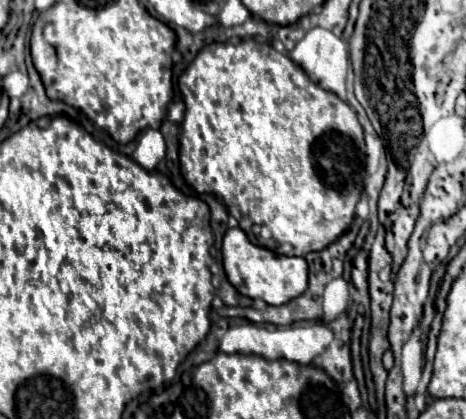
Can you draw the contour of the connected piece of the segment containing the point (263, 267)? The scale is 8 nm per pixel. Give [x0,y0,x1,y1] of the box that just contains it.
[223,228,307,306]

